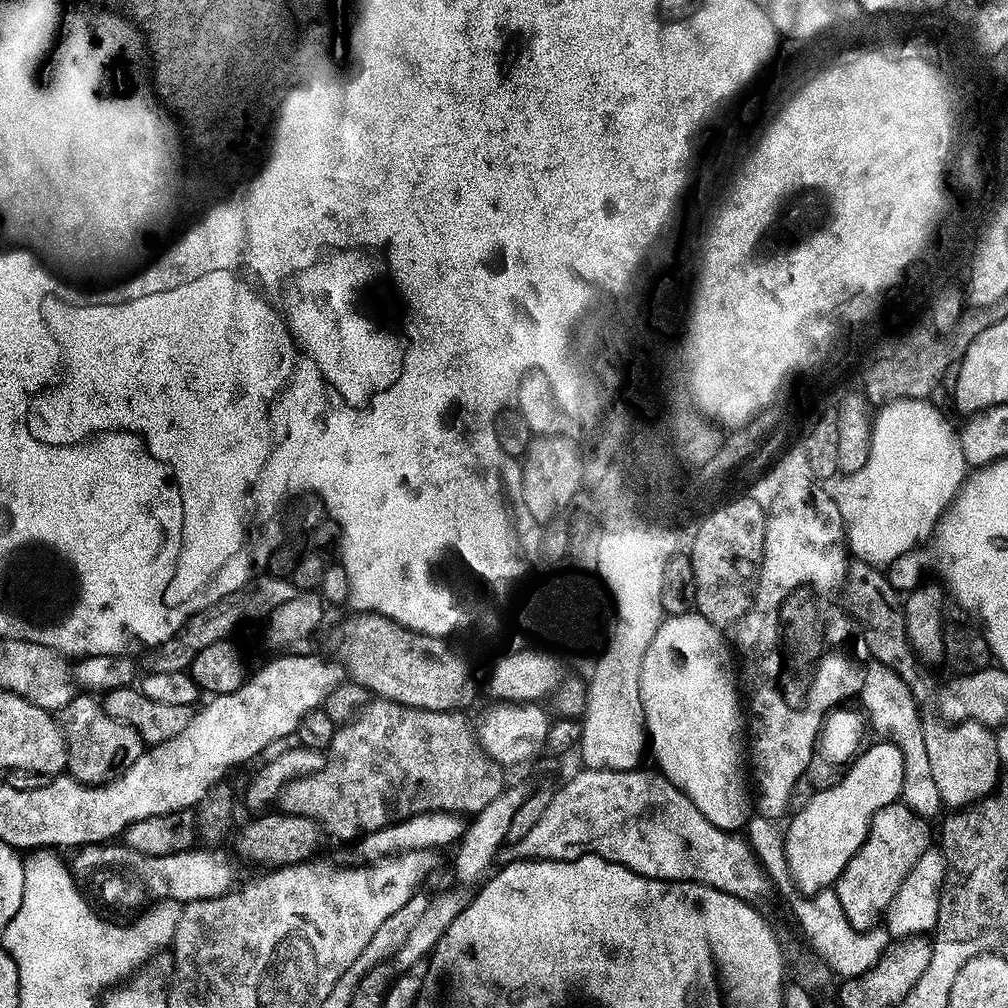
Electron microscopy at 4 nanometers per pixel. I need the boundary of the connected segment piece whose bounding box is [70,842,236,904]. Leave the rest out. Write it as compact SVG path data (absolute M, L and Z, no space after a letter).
M105 842L103 844L86 844L71 853L70 871L77 881L87 881L91 872L99 868L113 870L119 864L134 867L134 872L156 890L161 900L175 900L179 904L190 901L209 900L222 896L235 885L234 868L229 858L219 849L191 848L185 852L170 855L144 855L130 850L122 842Z

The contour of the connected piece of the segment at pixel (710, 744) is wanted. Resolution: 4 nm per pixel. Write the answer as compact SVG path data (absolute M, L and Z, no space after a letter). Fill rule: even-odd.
M692 610L682 613L681 616L668 616L661 619L658 630L654 634L654 638L650 638L650 646L646 646L646 654L642 658L640 698L644 711L643 731L646 733L647 743L650 745L650 756L652 752L653 758L656 759L657 765L655 764L655 767L660 775L666 777L680 792L684 792L686 798L690 798L690 802L694 802L694 806L698 806L698 810L702 810L706 819L714 822L714 826L735 833L737 830L743 829L749 820L750 792L749 789L748 792L744 789L744 780L746 784L746 756L742 751L742 700L738 695L738 676L734 671L734 656L730 651L729 641L728 644L724 641L724 635L725 633L715 624L710 623L706 618L702 618Z

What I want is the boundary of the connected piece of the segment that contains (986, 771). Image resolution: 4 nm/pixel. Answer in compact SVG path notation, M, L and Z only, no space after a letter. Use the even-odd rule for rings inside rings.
M977 720L935 723L925 723L923 732L927 761L930 762L931 777L938 788L941 805L952 810L963 810L993 795L996 770L1000 768L993 729Z

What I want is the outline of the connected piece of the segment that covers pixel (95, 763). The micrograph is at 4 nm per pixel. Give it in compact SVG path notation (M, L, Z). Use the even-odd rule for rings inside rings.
M77 694L54 715L66 742L67 775L79 784L106 784L113 779L114 774L125 772L144 753L146 745L139 734L126 726L126 722L118 722L107 716L101 701L95 695Z

